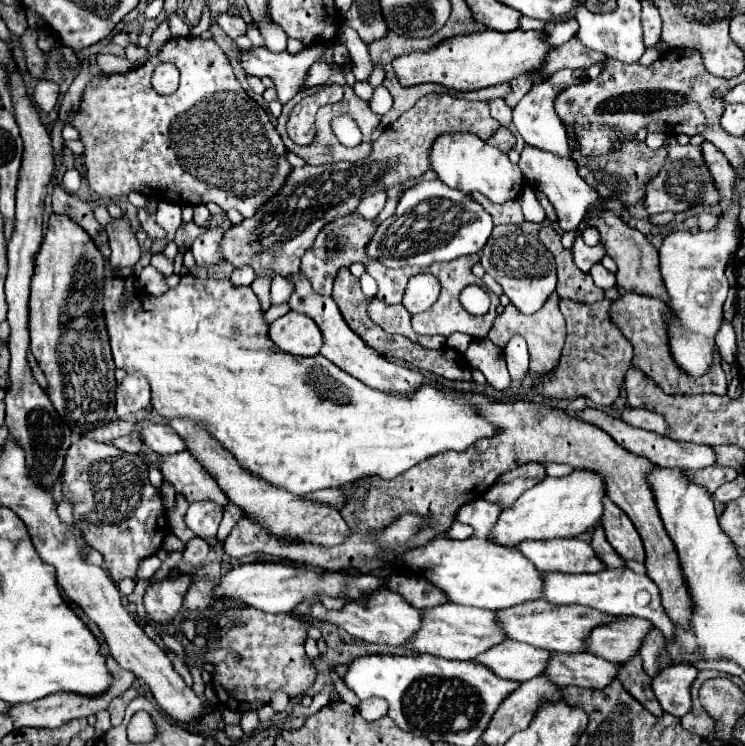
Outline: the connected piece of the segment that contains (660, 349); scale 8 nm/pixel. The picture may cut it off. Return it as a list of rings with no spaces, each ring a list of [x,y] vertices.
[[[619,288],[619,294],[621,294],[621,298],[611,304],[609,316],[617,324],[617,328],[629,338],[629,342],[633,344],[633,348],[635,348],[635,354],[633,354],[635,368],[639,368],[643,374],[647,374],[665,394],[673,394],[673,396],[677,392],[679,394],[703,394],[703,392],[727,394],[727,378],[725,378],[721,356],[719,356],[717,350],[713,352],[713,364],[709,366],[709,372],[705,372],[705,376],[685,374],[681,368],[677,368],[677,364],[671,356],[669,322],[673,320],[673,314],[669,312],[667,304],[657,300],[657,298],[625,292],[621,288]]]

